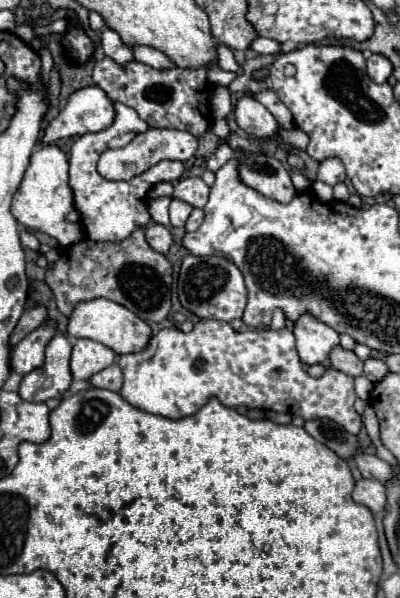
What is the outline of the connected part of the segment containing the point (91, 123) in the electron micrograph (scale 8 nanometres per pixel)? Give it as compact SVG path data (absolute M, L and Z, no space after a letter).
M97 85L71 93L65 109L49 123L43 143L55 143L63 137L81 137L107 129L115 119L111 99Z

